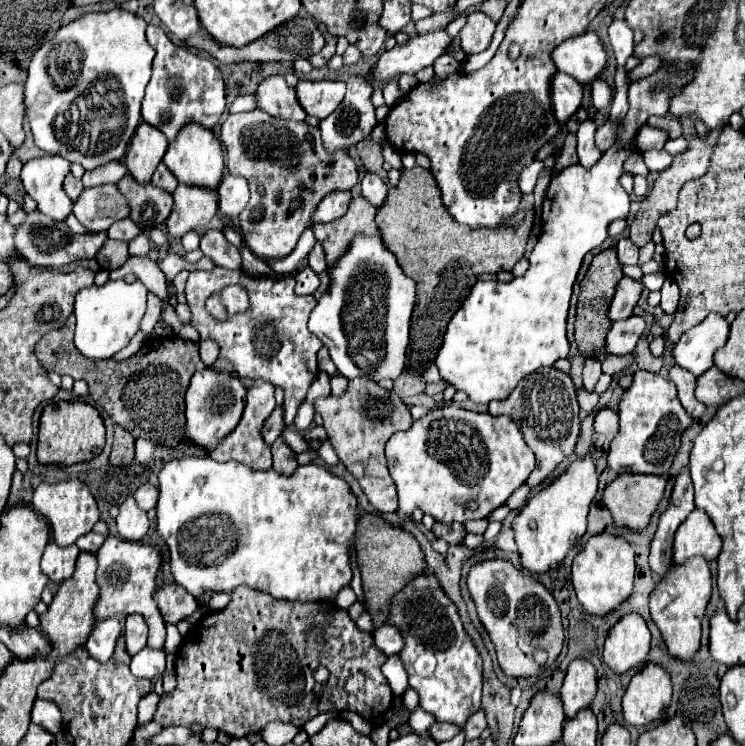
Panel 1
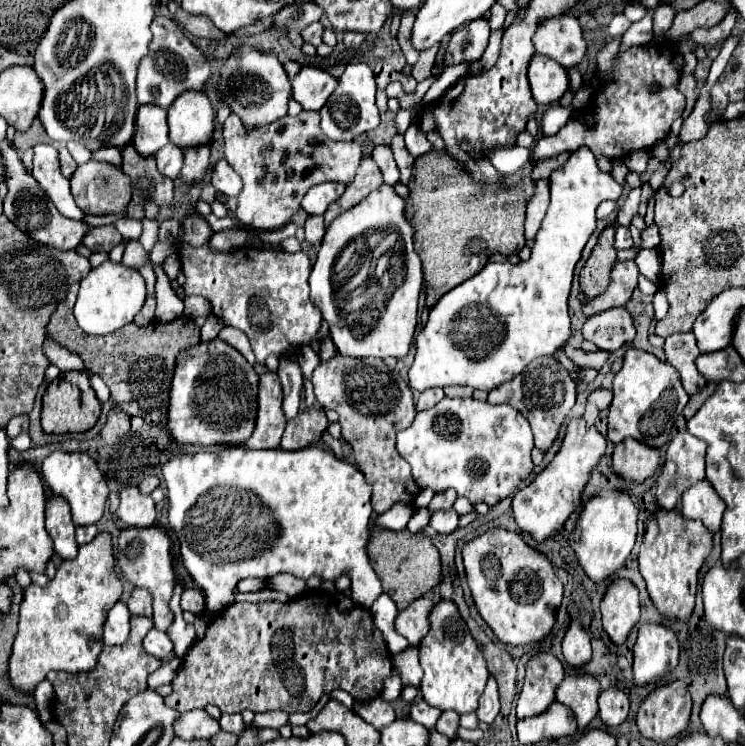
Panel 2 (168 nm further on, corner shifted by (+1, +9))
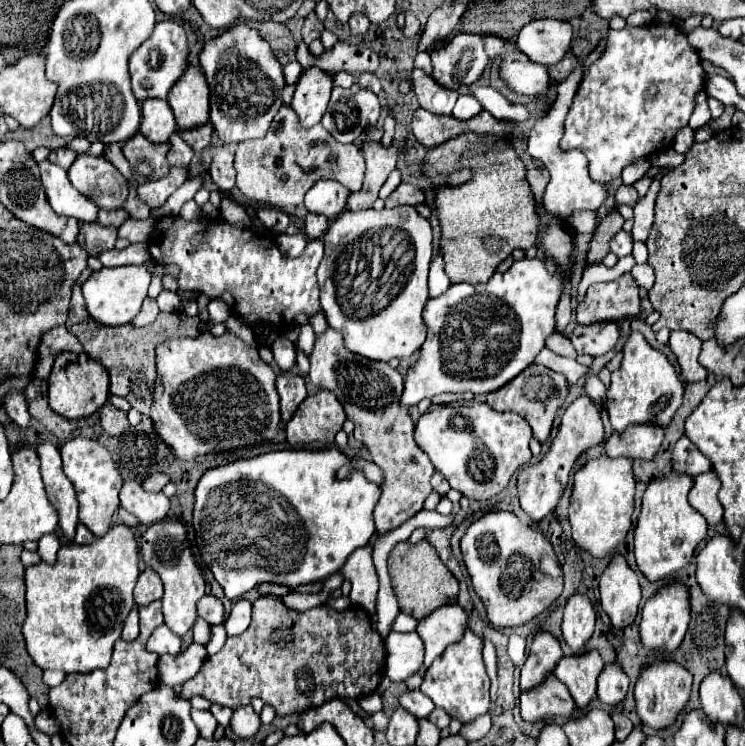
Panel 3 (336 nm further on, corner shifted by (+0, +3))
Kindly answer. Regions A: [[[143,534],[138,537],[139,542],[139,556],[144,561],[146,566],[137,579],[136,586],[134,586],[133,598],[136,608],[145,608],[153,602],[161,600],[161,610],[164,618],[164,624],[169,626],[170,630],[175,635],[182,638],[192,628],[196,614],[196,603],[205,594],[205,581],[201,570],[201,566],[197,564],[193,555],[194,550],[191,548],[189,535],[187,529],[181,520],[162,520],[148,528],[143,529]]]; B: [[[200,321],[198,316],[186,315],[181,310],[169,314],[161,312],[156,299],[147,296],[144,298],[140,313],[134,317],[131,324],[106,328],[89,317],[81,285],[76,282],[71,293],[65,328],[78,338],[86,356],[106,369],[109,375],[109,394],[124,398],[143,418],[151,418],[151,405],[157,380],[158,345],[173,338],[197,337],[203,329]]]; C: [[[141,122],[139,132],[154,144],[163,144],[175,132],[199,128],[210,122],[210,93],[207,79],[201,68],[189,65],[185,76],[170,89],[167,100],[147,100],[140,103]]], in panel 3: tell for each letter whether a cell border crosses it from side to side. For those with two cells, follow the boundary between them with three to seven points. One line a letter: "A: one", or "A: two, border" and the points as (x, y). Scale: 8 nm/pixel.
A: two, border (146, 568), (151, 568), (161, 581), (163, 591), (161, 600)
B: two, border (161, 312), (150, 324), (140, 327), (131, 324)
C: two, border (167, 100), (173, 116), (177, 131)

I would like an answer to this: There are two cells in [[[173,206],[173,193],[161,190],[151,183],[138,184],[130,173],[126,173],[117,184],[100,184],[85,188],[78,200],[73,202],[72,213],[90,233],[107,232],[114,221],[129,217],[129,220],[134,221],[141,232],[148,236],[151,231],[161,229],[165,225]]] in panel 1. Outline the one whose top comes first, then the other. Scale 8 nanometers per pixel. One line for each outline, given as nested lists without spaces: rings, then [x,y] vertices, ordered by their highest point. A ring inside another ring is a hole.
[[[130,173],[122,177],[117,187],[129,205],[129,220],[134,221],[143,234],[148,236],[165,225],[174,206],[173,193],[151,183],[138,184]]]
[[[100,184],[84,189],[72,213],[88,232],[107,232],[114,221],[129,217],[129,205],[117,184]]]

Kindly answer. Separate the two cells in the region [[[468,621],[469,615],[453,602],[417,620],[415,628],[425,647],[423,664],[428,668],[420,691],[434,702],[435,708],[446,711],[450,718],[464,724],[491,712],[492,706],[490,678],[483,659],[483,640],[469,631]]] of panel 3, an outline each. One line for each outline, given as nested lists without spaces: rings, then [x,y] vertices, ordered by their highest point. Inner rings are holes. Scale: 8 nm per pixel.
[[[455,602],[442,605],[417,620],[415,633],[420,636],[425,647],[425,667],[430,668],[430,664],[441,656],[448,645],[460,641],[464,630],[468,628],[468,621],[469,615]]]
[[[466,628],[460,641],[448,645],[441,656],[430,664],[419,688],[434,702],[435,708],[442,709],[450,718],[467,724],[476,717],[491,712],[490,687],[490,678],[483,659],[483,640]]]

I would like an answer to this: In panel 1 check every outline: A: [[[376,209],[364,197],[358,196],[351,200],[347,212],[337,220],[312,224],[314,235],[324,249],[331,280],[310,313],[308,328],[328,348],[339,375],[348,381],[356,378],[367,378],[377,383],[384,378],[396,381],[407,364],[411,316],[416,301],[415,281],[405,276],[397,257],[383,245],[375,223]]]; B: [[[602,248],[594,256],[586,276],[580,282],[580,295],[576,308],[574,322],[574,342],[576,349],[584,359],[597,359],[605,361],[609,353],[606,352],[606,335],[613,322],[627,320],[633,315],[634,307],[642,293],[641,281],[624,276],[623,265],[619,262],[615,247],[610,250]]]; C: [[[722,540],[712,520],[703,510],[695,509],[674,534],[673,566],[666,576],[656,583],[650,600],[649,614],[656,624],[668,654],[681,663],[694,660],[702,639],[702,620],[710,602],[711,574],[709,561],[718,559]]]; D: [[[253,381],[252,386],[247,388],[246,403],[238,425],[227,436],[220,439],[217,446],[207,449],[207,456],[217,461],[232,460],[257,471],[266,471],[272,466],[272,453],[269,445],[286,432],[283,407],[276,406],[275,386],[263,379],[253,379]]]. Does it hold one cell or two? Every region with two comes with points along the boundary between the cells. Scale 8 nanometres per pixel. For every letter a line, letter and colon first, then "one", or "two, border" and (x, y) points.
A: two, border (377, 231), (368, 236), (358, 235), (330, 267), (331, 277)
B: two, border (623, 275), (617, 282), (613, 297), (609, 303), (607, 316), (612, 323)
C: two, border (708, 561), (701, 556), (691, 556), (685, 562), (673, 565)
D: two, border (276, 406), (260, 428), (260, 435), (268, 445)

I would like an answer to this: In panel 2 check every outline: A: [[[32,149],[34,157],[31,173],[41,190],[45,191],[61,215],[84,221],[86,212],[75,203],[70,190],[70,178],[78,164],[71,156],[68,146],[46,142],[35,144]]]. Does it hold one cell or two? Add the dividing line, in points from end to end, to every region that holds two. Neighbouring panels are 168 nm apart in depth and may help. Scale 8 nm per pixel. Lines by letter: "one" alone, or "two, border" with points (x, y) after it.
A: two, border (57, 145), (60, 172), (69, 179)

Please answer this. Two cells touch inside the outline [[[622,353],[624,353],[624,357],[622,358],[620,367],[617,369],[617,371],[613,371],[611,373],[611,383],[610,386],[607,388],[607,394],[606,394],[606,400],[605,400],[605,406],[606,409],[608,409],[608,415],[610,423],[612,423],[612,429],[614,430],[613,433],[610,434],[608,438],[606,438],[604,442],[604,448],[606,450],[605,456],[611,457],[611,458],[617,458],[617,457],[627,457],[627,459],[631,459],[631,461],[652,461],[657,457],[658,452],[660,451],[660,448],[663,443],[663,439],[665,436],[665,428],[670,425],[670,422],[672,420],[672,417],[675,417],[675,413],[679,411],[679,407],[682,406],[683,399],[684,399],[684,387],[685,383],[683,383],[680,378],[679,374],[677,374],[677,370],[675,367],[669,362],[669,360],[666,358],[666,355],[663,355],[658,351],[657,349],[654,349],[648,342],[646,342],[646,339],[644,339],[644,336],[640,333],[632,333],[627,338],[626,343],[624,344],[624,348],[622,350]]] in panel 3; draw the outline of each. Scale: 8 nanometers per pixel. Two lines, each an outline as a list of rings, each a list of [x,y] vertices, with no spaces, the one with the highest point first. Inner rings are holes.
[[[632,333],[627,338],[624,348],[622,350],[624,357],[622,358],[620,367],[617,371],[611,373],[611,383],[607,388],[605,406],[608,409],[610,423],[615,433],[625,432],[630,425],[650,425],[657,428],[666,428],[670,425],[672,417],[679,411],[684,399],[684,387],[679,374],[675,367],[657,349],[654,349],[644,336],[640,333]]]
[[[630,425],[625,432],[611,433],[604,442],[605,456],[627,457],[631,461],[652,461],[663,443],[665,428]]]

